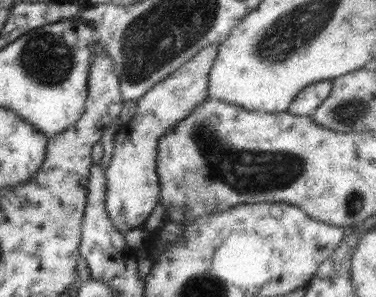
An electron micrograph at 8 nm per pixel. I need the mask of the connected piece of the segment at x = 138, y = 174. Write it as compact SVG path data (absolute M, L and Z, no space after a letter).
M213 43L201 49L192 59L183 63L166 79L159 81L137 100L133 119L122 123L115 136L114 151L106 178L106 211L112 225L125 234L128 230L140 228L159 203L160 184L156 173L157 145L169 129L182 121L204 100L208 100L209 73L219 44Z

